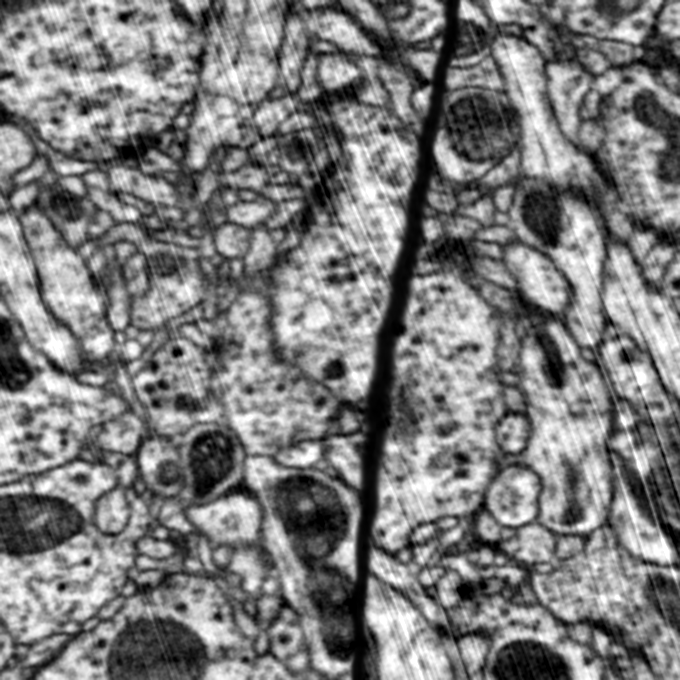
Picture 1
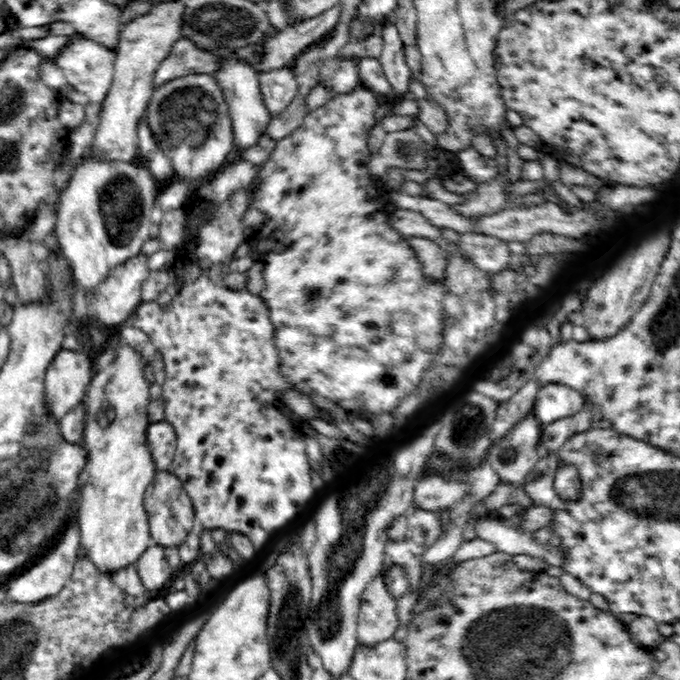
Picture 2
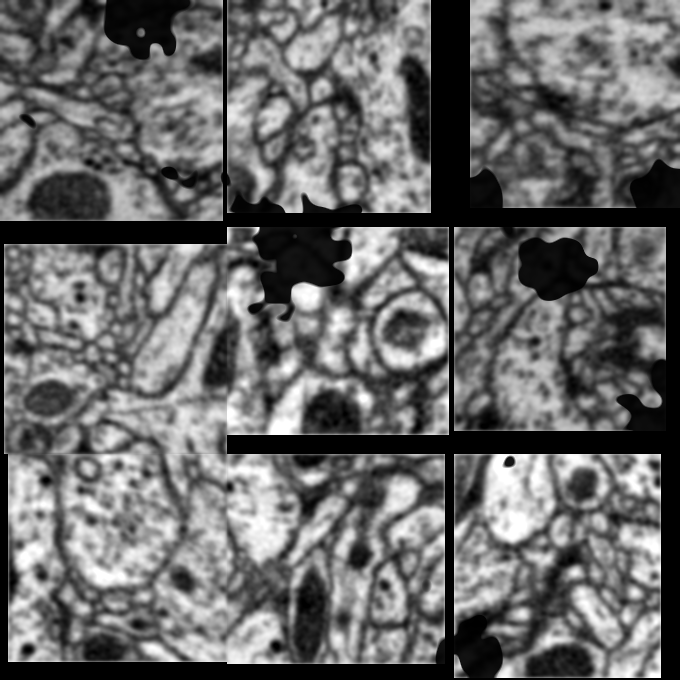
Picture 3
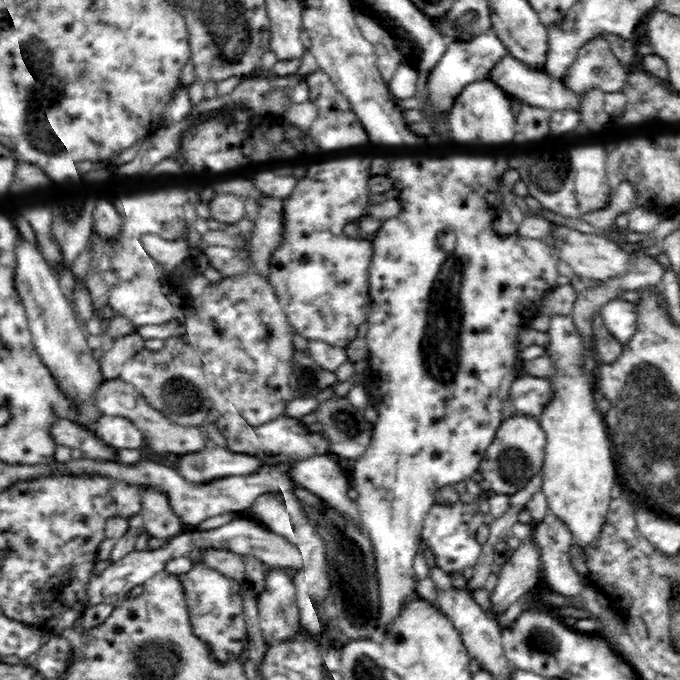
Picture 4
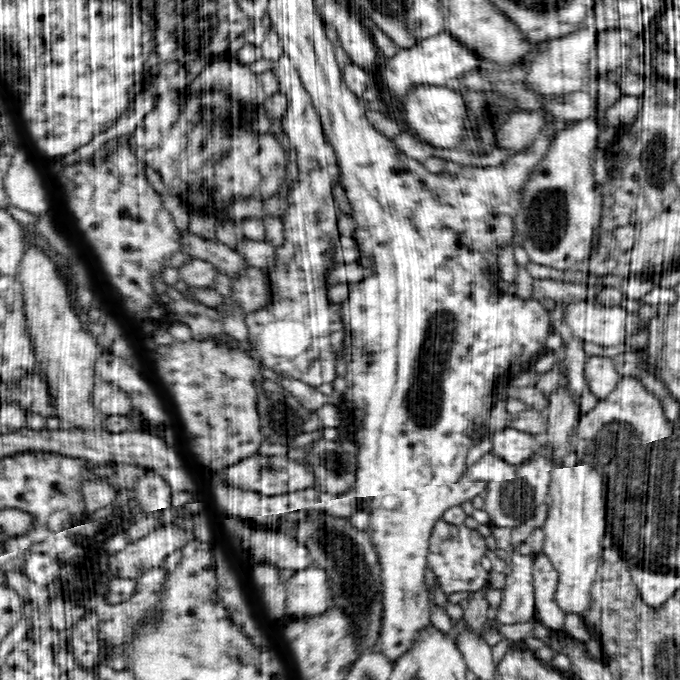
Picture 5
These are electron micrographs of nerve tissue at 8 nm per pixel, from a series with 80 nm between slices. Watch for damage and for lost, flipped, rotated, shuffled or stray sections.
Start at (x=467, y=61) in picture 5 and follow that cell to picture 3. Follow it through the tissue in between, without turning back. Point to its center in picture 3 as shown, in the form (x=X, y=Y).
(x=439, y=277)

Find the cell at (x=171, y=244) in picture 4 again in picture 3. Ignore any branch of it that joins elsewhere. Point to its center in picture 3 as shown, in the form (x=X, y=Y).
(x=43, y=315)

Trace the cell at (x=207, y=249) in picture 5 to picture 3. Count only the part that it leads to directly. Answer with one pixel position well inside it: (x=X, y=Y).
(x=651, y=399)

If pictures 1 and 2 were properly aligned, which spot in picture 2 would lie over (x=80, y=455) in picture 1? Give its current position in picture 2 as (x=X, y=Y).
(x=597, y=425)

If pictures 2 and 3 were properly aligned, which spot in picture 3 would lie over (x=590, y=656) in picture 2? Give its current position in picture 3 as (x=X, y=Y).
(x=126, y=216)

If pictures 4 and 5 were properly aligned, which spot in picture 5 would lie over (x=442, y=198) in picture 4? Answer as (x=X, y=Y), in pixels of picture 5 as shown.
(x=436, y=264)

